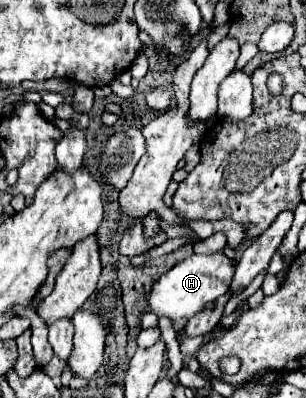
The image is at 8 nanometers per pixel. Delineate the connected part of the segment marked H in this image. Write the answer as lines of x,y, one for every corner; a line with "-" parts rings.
220,253
192,255
192,257
176,263
168,273
164,273
156,281
156,285
152,285
152,289
146,297
148,311
152,311
156,317
166,317
170,321
192,319
200,311
204,311
206,303
214,303
216,297
220,297
228,291
232,273
234,273
234,265
226,255
220,255

